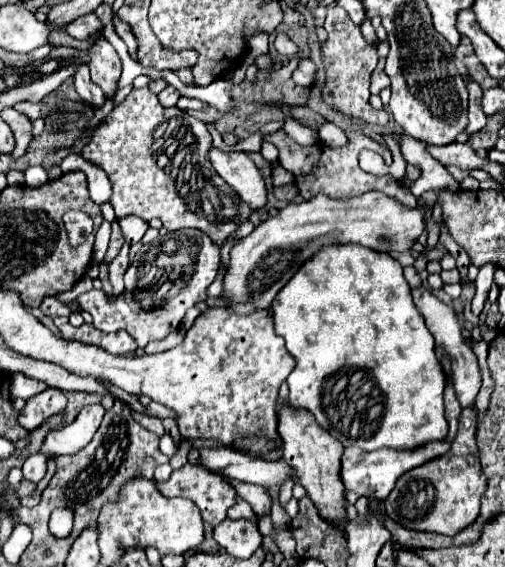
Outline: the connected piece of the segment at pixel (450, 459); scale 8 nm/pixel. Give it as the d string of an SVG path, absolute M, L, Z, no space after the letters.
M465 408L459 416L459 430L455 440L451 442L449 454L437 456L407 474L399 476L395 488L385 500L387 516L411 530L437 532L445 536L453 536L461 532L465 526L473 524L479 516L481 494L485 492L485 474L481 472L481 464L477 462L477 444L475 444L475 426L477 414L473 408Z

